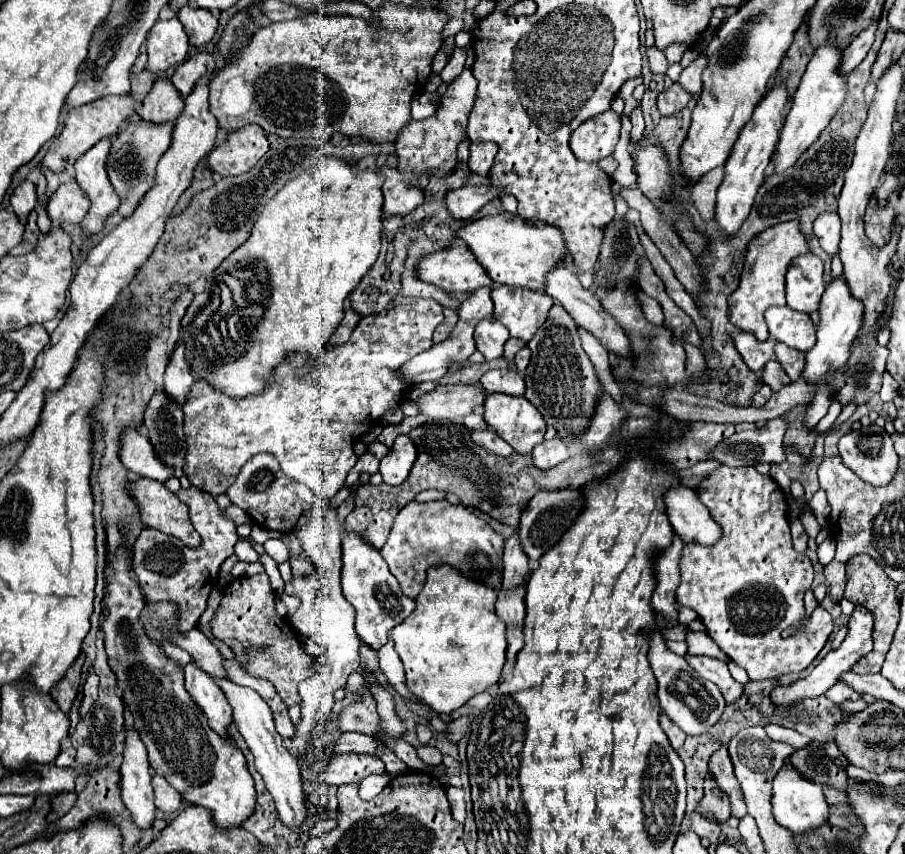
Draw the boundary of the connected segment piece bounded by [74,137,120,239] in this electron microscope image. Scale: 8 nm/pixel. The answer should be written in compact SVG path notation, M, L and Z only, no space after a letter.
M112 137L102 139L74 163L74 179L84 191L84 195L90 199L88 215L80 221L82 233L88 239L104 229L108 215L114 213L120 203L104 169L106 157L110 153L110 141Z

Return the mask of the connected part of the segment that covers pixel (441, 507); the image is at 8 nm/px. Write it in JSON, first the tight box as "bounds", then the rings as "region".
{"bounds":[380,501,502,599],"region":[[[412,501],[396,515],[380,555],[388,563],[390,573],[398,579],[402,591],[416,599],[424,587],[426,571],[440,565],[450,565],[458,569],[460,575],[498,591],[502,579],[502,549],[502,535],[498,535],[486,521],[478,519],[464,505],[452,505],[448,501]]]}

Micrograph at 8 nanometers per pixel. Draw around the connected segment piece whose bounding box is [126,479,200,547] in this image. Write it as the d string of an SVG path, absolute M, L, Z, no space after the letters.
M136 479L130 481L126 489L136 501L140 511L140 521L146 527L178 537L188 547L200 545L200 535L190 523L188 507L174 493L170 493L160 481Z

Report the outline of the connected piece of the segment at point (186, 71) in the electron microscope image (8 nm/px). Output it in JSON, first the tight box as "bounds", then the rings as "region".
{"bounds":[172,53,216,97],"region":[[[196,53],[192,57],[188,57],[172,75],[172,83],[174,87],[182,93],[182,97],[186,97],[196,81],[208,73],[212,73],[216,69],[216,61],[210,53]]]}

